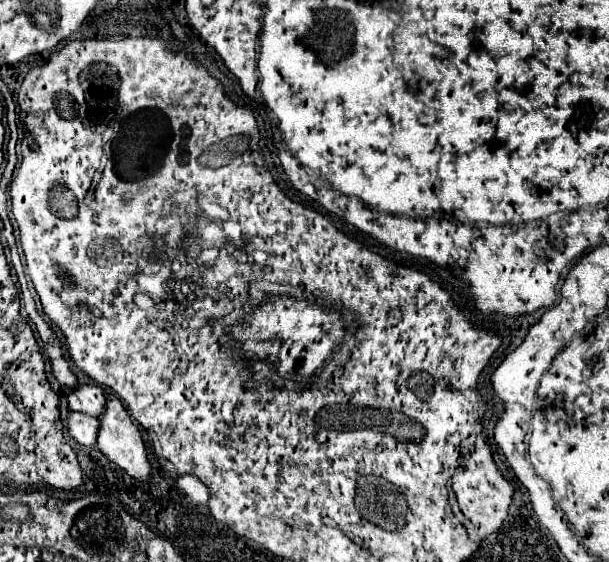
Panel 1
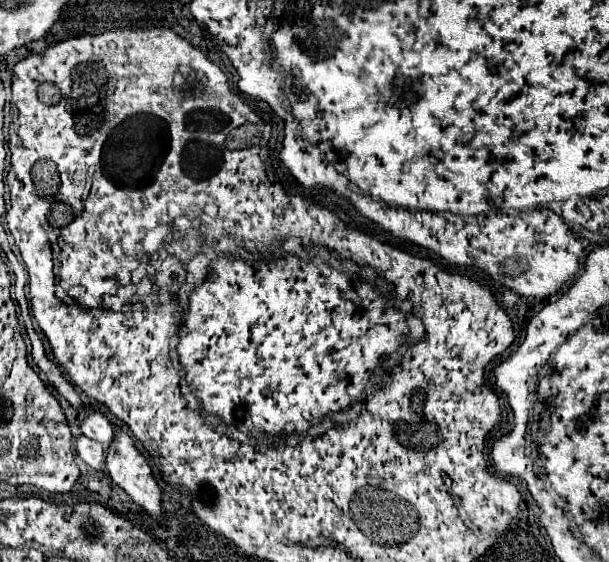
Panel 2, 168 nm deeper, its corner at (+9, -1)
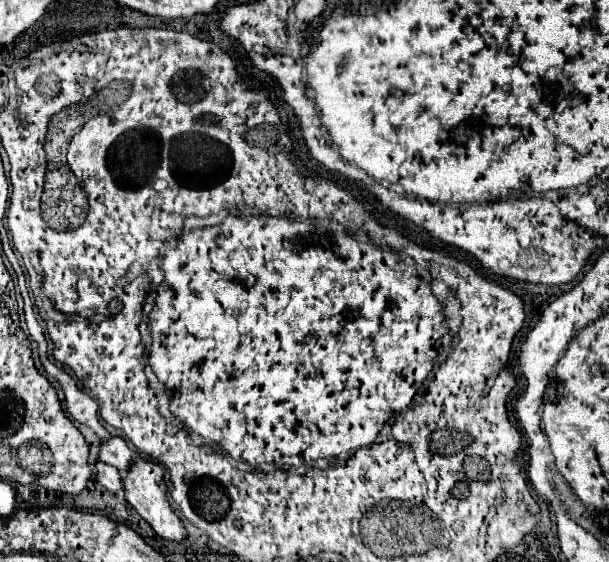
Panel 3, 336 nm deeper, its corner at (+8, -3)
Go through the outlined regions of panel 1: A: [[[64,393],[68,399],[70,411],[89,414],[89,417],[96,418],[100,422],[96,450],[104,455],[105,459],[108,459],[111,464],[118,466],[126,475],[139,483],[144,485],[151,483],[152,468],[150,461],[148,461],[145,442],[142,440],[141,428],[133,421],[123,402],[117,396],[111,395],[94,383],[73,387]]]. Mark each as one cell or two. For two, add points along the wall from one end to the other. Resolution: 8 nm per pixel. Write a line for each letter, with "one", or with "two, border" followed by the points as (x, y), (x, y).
A: two, border (108, 392), (106, 394), (106, 407), (102, 417), (98, 420)

